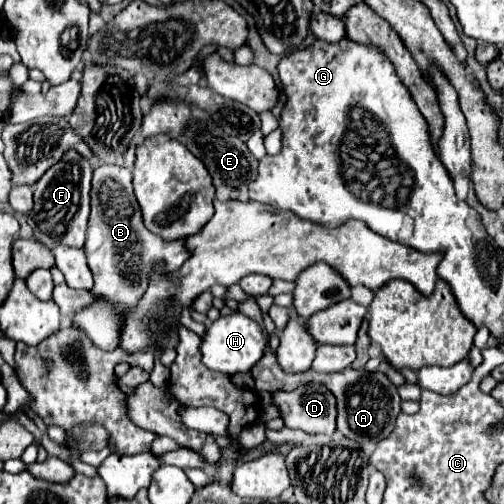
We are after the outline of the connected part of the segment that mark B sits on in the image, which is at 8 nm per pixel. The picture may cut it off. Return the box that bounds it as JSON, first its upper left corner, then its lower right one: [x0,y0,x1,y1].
[71,165,189,351]

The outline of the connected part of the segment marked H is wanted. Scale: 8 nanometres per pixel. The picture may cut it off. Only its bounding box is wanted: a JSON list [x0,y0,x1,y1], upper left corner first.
[199,311,265,375]

